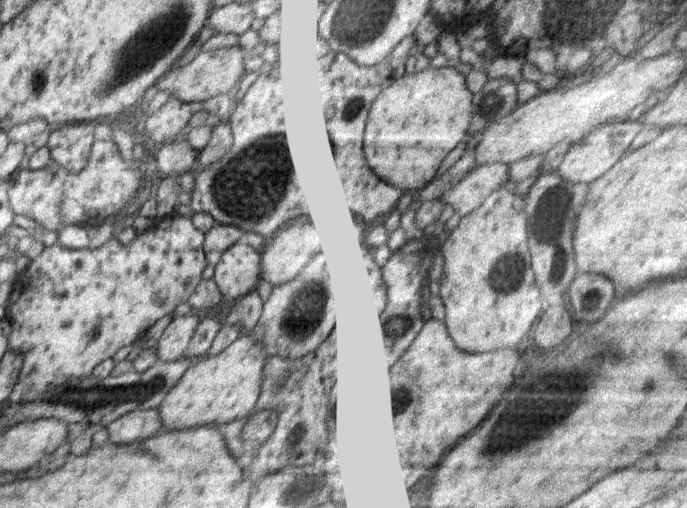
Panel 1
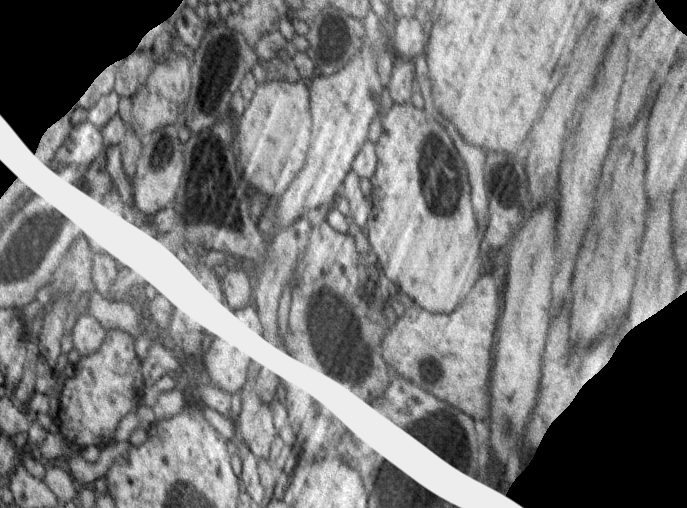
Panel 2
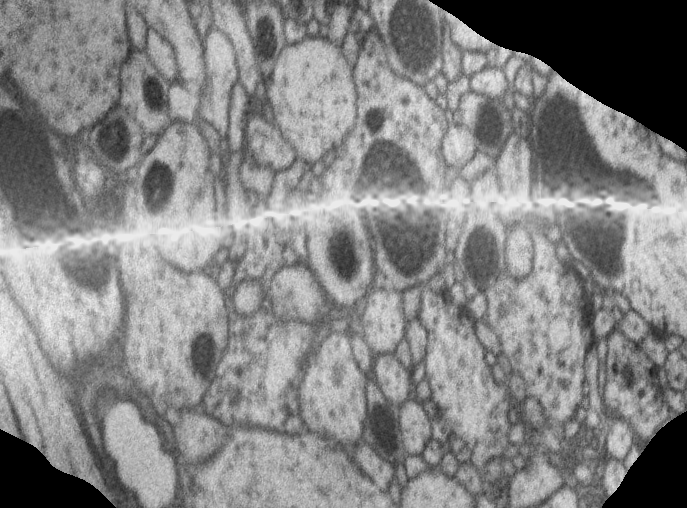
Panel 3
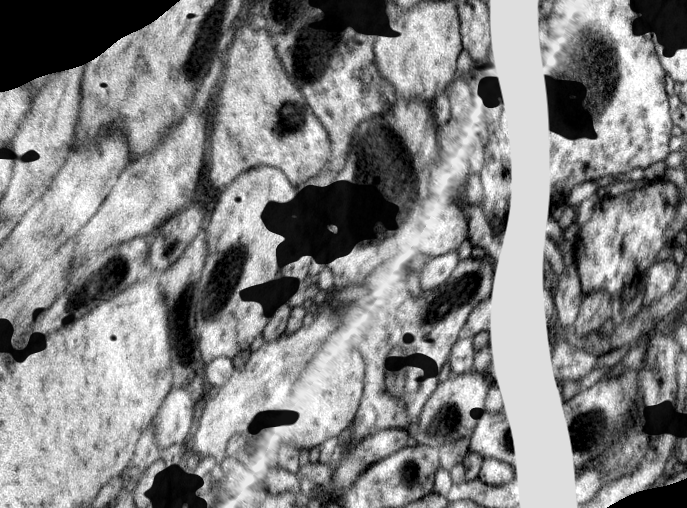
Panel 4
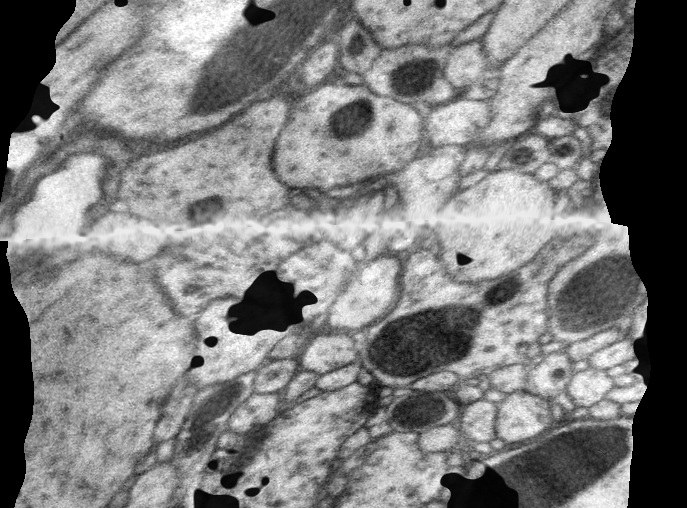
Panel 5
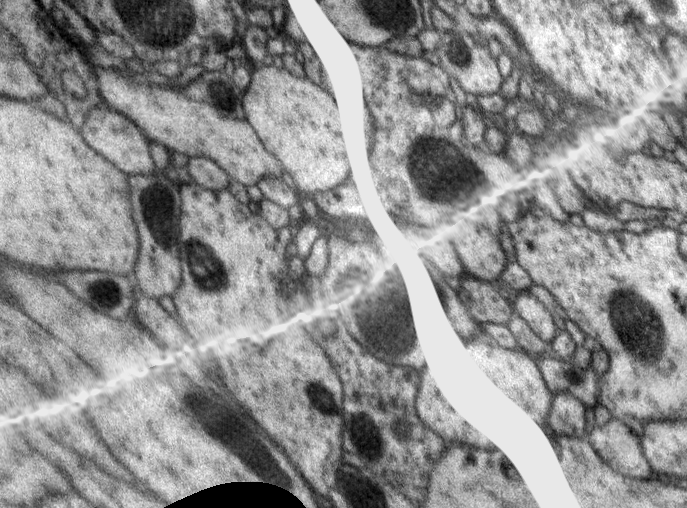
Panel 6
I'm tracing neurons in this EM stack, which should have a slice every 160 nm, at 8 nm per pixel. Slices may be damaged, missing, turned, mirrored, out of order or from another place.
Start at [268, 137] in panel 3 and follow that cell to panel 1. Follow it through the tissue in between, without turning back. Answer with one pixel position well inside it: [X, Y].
[479, 182]

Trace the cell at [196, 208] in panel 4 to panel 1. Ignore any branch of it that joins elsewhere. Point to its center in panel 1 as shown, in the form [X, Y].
[556, 322]

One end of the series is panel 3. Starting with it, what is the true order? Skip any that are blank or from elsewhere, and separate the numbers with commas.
3, 5, 1, 6, 4, 2

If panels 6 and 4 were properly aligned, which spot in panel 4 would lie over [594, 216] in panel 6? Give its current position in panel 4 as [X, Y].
[585, 204]

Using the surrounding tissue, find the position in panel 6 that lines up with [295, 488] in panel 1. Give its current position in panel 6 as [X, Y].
[355, 481]

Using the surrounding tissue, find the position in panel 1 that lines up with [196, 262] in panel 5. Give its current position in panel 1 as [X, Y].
[291, 426]

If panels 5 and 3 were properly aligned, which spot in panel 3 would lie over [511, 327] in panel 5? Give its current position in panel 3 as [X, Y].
[415, 127]

